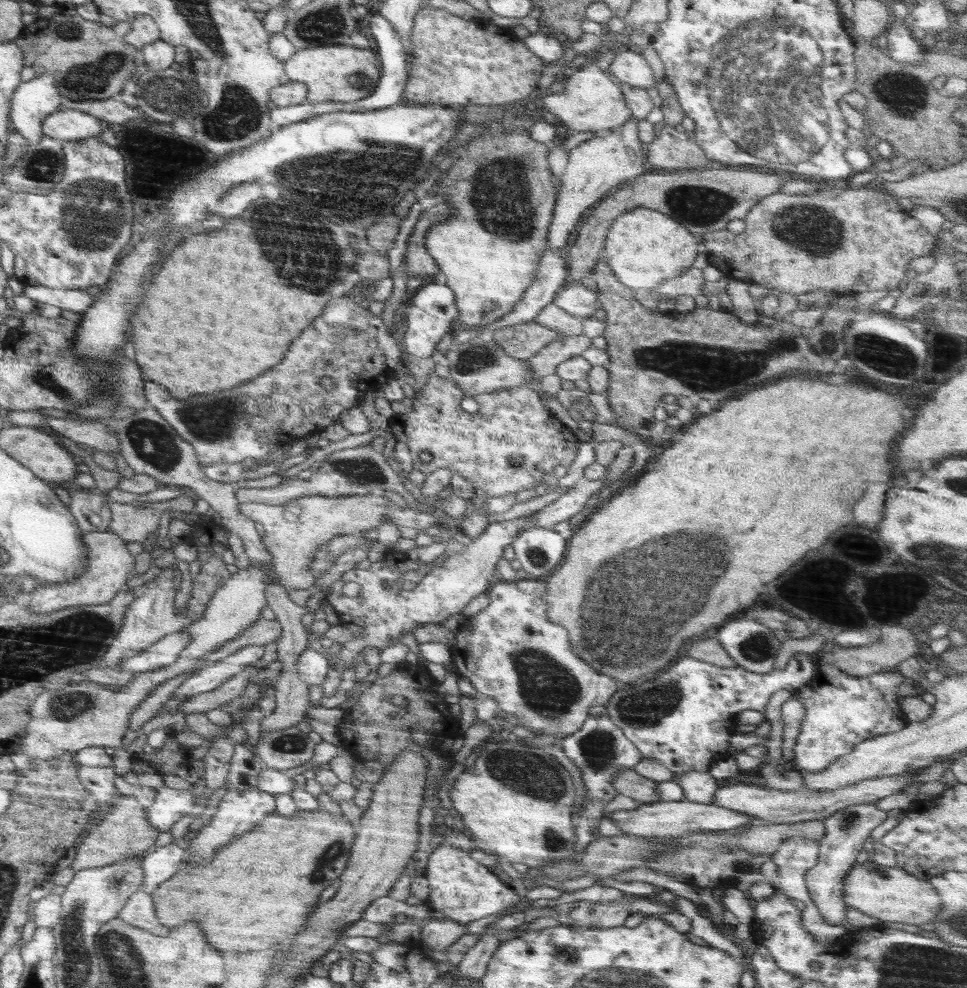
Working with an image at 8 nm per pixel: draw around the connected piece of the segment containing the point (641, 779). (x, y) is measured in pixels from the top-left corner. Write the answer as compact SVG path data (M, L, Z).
M633 768L622 769L611 783L618 793L641 804L662 801L655 791L658 782L638 774Z

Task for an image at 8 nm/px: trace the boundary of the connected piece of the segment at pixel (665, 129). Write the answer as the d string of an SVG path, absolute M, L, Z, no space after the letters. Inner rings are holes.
M659 125L657 137L645 145L646 160L653 168L664 170L694 170L710 168L710 159L686 132L676 131L673 126Z

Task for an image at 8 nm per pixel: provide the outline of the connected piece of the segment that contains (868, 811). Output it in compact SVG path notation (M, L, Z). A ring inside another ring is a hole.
M853 804L823 819L825 826L825 837L819 841L820 852L817 863L804 876L810 900L826 919L826 922L845 926L850 930L857 930L843 922L847 904L844 901L845 892L844 877L850 873L850 869L856 865L856 856L863 849L866 838L870 832L886 820L886 812L880 811L876 804Z

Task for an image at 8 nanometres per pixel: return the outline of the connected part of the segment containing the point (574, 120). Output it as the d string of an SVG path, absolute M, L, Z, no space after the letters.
M586 64L563 79L563 92L553 93L544 97L544 108L554 114L562 124L568 126L570 133L598 132L613 130L631 119L632 111L628 108L621 87L608 79L608 75L596 66Z

